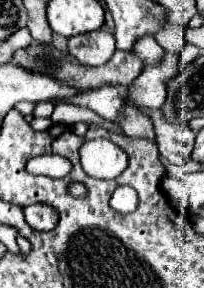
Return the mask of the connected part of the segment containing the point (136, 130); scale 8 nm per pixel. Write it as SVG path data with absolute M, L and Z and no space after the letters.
M124 104L124 114L126 114L126 118L120 122L124 134L128 134L128 136L148 136L148 140L152 140L156 144L156 136L154 136L154 128L152 128L150 118L146 118L144 114L140 114L138 110L134 110L128 104Z

